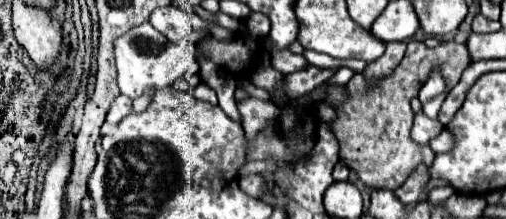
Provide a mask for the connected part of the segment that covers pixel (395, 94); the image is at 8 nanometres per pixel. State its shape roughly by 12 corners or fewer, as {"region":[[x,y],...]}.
{"region":[[410,41],[376,85],[356,73],[330,123],[340,159],[372,189],[398,189],[434,153],[410,137],[432,67],[454,87],[460,43]]}

